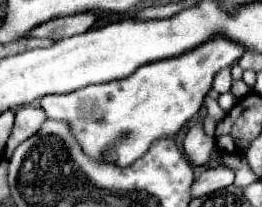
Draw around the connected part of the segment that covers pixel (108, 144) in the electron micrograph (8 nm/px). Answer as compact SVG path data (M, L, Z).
M213 39L183 57L143 65L123 81L107 85L89 85L67 95L41 99L41 107L55 121L65 121L81 151L103 163L127 167L147 153L157 139L175 137L177 131L197 115L203 97L211 89L217 71L243 57L241 45L227 39Z

